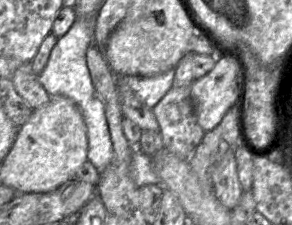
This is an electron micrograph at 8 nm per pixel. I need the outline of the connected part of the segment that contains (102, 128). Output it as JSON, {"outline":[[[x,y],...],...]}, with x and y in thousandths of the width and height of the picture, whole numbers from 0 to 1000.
{"outline":[[[264,71],[233,142],[205,164],[182,209],[130,356],[171,427],[223,427],[267,471],[298,564],[301,711],[346,769],[380,724],[390,680],[360,476],[318,382],[295,276],[298,218],[322,200],[325,89],[329,71]]]}

